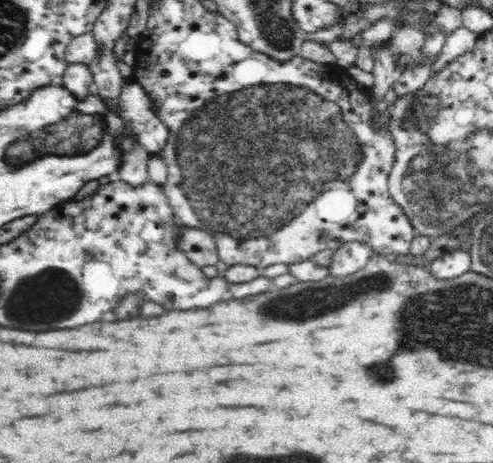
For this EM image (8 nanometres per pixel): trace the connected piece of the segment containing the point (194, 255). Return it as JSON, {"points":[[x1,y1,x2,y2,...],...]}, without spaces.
{"points":[[182,227,176,236,176,248,202,269,205,266,216,266,219,262,218,250,212,236,199,228]]}

